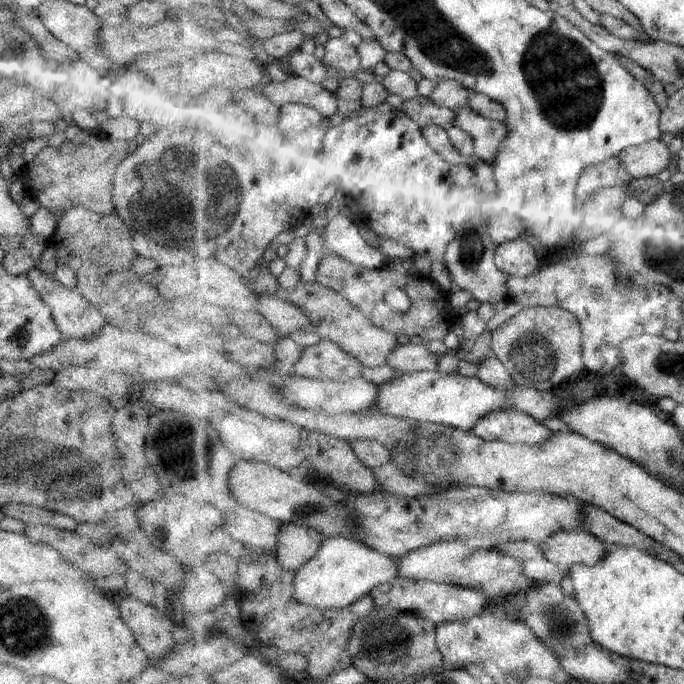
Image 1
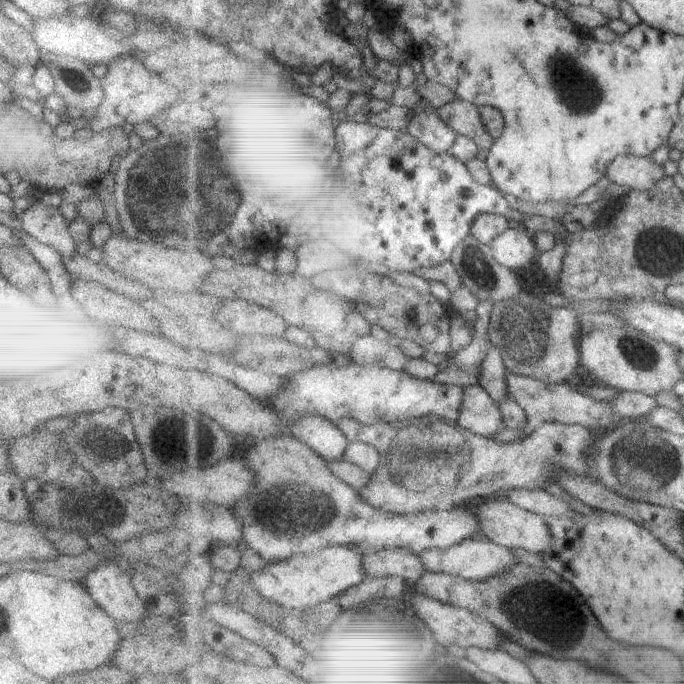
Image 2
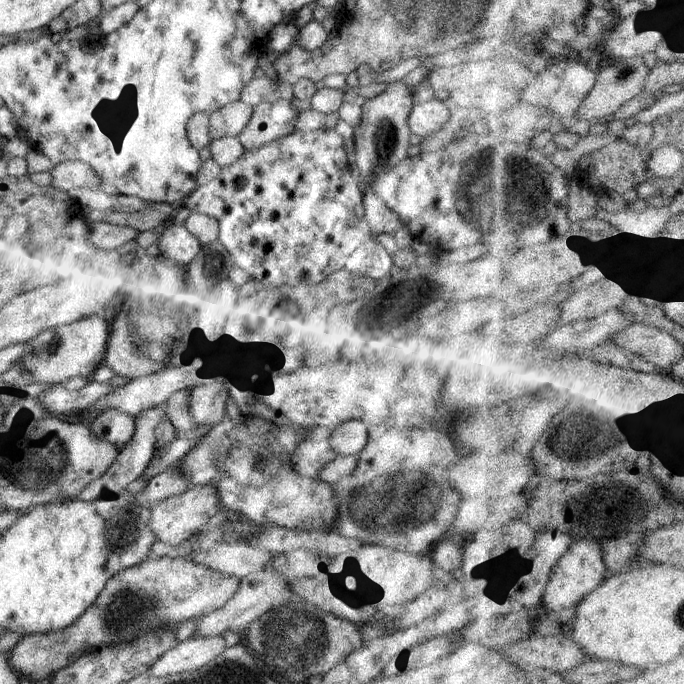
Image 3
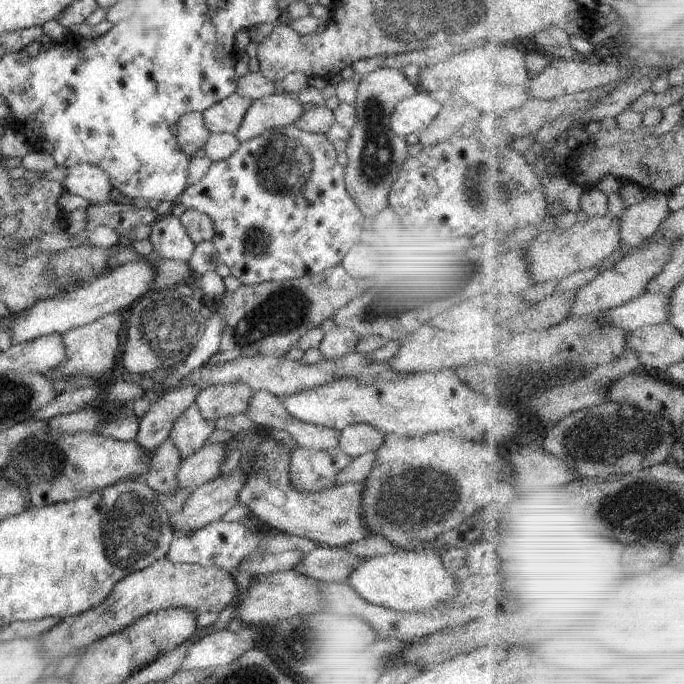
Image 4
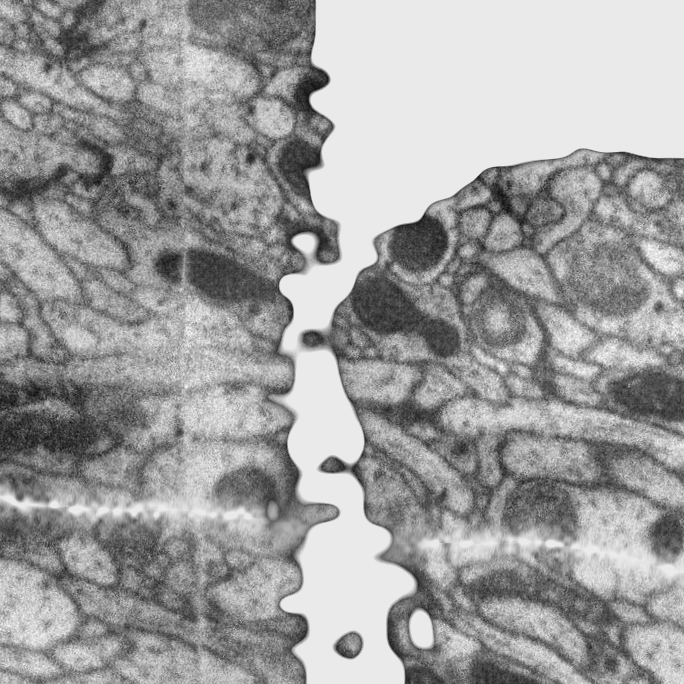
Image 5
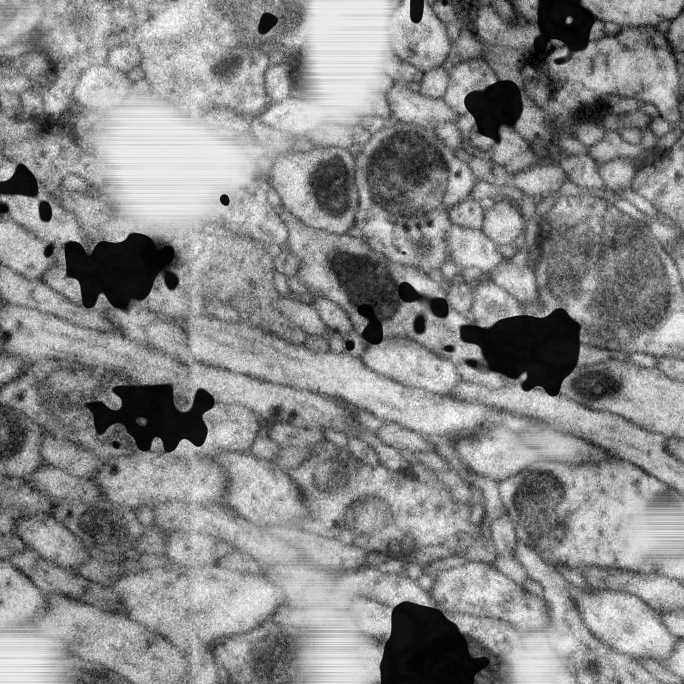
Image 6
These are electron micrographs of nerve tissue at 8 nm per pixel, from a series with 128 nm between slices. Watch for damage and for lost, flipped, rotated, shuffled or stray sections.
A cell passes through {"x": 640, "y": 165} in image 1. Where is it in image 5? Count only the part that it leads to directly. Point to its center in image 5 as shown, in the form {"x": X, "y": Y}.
{"x": 578, "y": 189}

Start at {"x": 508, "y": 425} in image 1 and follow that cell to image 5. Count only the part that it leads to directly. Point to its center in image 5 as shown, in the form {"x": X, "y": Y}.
{"x": 440, "y": 386}

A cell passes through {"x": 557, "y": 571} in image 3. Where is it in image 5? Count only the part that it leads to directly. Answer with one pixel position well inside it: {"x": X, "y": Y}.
{"x": 83, "y": 557}

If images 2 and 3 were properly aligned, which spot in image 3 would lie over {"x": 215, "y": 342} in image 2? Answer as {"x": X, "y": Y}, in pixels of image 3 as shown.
{"x": 473, "y": 349}

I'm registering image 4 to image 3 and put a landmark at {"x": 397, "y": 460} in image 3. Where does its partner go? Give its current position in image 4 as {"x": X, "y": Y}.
{"x": 404, "y": 462}

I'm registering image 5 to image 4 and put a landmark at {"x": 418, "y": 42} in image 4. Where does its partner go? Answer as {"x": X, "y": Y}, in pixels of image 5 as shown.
{"x": 257, "y": 41}

